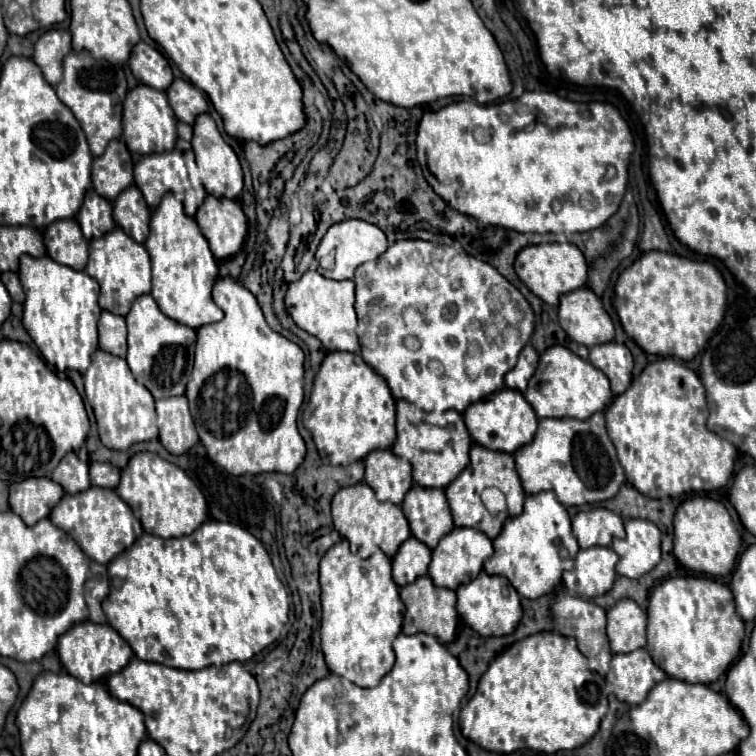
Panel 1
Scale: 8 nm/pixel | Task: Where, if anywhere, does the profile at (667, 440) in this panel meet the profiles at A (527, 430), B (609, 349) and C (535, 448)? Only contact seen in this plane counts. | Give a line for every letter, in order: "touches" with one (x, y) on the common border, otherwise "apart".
A: apart
B: touches (626, 389)
C: touches (614, 446)

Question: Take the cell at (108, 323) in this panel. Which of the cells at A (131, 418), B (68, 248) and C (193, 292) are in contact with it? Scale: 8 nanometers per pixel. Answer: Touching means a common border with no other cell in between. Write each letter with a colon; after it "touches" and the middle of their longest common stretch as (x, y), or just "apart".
A: touches (106, 350)
B: apart
C: apart

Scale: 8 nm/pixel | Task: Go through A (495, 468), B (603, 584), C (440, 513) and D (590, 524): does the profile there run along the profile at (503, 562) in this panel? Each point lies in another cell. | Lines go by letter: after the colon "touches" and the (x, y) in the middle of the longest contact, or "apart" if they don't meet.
A: touches (510, 516)
B: touches (569, 568)
C: apart
D: touches (573, 534)

